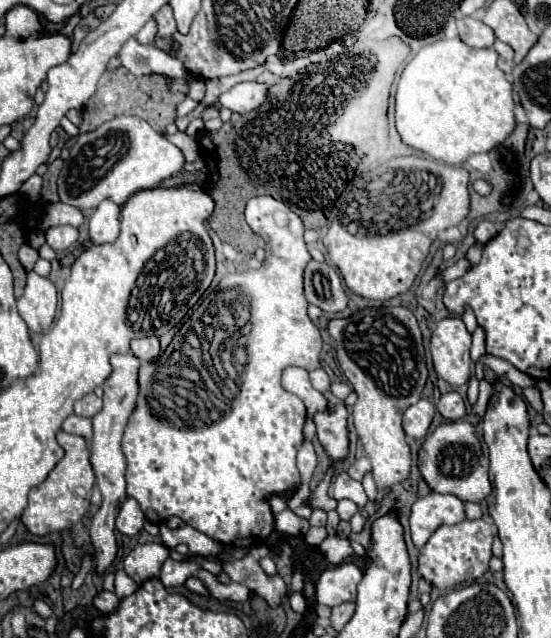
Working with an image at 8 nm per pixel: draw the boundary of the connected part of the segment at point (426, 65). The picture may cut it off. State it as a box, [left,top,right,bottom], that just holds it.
[396,36,514,166]

